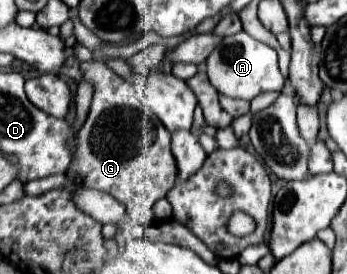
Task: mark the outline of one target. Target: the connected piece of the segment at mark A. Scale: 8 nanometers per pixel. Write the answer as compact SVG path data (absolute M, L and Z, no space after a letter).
M244 30L234 36L226 36L220 42L220 46L206 60L206 72L208 72L212 86L220 94L230 96L230 98L240 98L240 100L252 100L262 92L282 90L282 86L284 86L284 78L278 70L276 50L270 48L268 44L252 38Z

